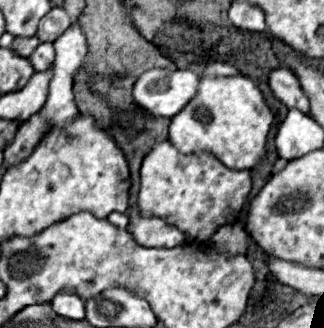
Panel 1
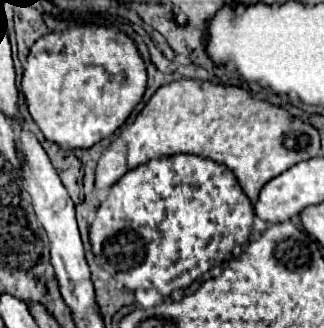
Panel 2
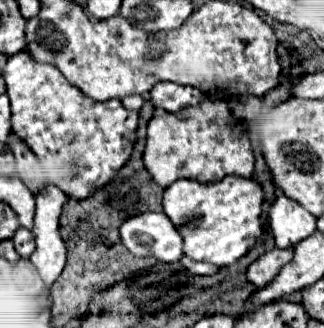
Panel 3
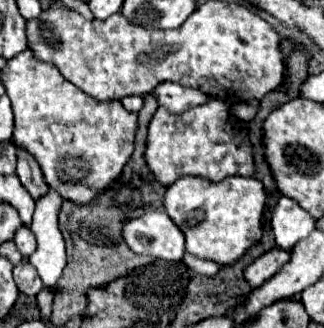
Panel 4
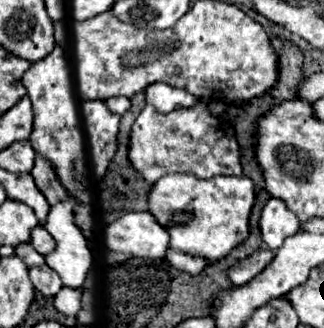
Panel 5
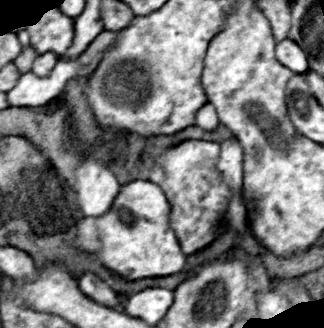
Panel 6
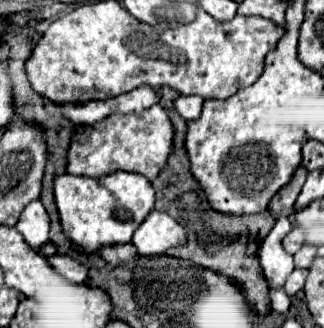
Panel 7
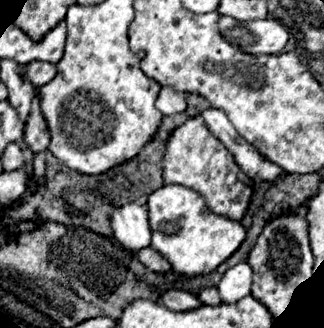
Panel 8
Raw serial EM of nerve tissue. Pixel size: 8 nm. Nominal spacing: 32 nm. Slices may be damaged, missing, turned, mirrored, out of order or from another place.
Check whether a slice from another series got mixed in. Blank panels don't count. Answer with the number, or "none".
2

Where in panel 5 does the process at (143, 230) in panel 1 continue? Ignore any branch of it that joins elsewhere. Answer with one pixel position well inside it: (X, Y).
(166, 100)

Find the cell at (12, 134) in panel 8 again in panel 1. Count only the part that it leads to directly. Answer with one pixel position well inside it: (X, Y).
(2, 70)

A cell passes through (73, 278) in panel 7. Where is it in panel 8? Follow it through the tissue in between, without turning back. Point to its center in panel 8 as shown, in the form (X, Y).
(179, 301)

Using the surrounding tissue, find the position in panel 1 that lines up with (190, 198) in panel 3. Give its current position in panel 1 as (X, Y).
(196, 137)

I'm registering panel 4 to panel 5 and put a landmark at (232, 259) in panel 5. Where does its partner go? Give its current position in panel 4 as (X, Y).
(245, 259)

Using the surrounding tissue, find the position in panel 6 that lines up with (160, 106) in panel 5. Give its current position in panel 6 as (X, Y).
(221, 156)

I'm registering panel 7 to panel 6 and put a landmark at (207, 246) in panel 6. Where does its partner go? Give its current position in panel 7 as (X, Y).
(68, 150)

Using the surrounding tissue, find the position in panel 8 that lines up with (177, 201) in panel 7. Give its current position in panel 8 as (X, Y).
(128, 186)

